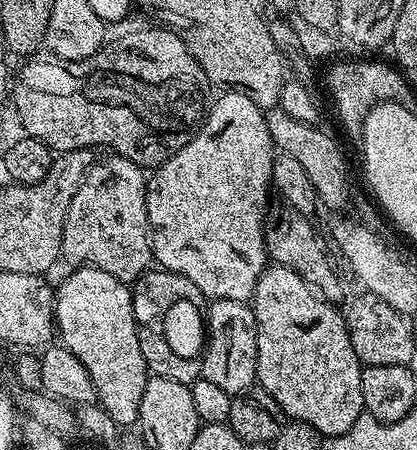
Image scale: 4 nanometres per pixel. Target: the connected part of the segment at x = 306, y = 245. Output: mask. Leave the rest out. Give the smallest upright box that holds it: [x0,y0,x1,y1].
[265,205,345,305]

